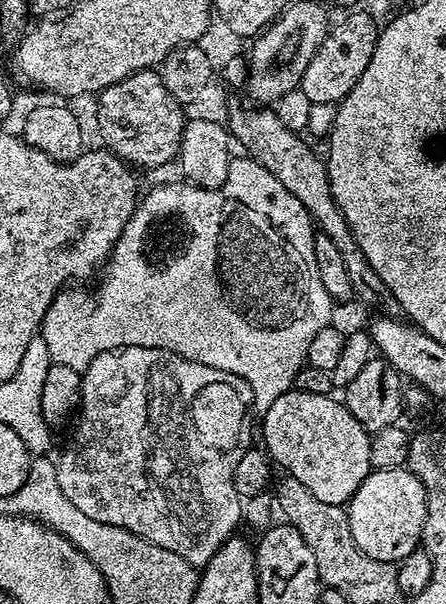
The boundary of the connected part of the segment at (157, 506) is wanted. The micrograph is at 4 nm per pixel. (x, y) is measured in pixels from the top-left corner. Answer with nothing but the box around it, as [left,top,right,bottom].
[55,346,255,568]

